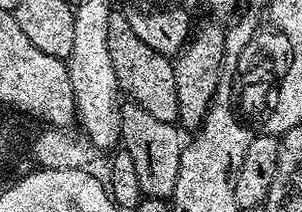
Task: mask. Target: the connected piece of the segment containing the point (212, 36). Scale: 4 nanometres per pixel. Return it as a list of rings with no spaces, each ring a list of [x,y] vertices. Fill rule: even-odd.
[[[216,21],[201,22],[192,27],[189,40],[181,53],[172,59],[175,72],[175,96],[179,96],[179,112],[177,122],[186,131],[196,131],[202,120],[207,116],[209,105],[217,91],[217,86],[223,81],[225,64],[225,30]]]

